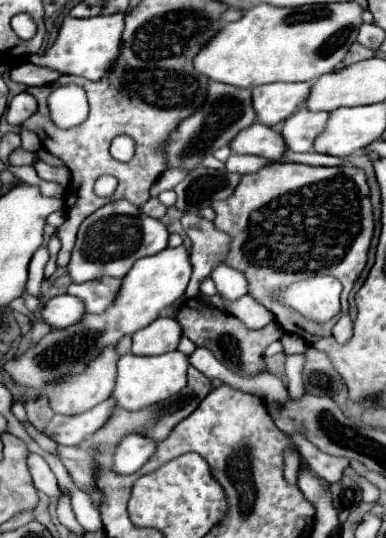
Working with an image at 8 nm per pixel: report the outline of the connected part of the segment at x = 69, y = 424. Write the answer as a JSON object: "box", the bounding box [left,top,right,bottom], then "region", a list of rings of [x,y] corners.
{"box":[43,399,115,445],"region":[[[107,399],[97,407],[93,407],[91,411],[85,411],[83,415],[75,415],[75,417],[55,415],[43,433],[49,435],[59,445],[81,445],[85,437],[93,435],[101,425],[105,425],[113,407],[115,401]]]}

